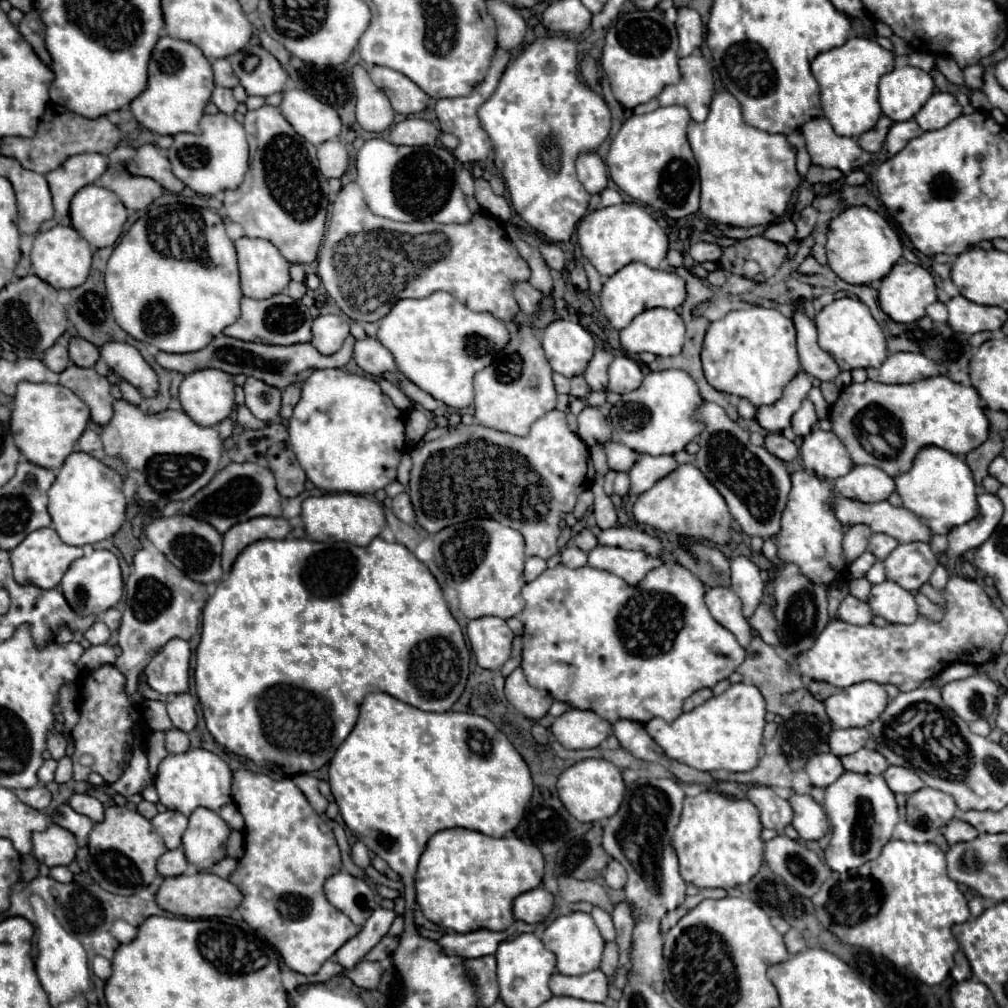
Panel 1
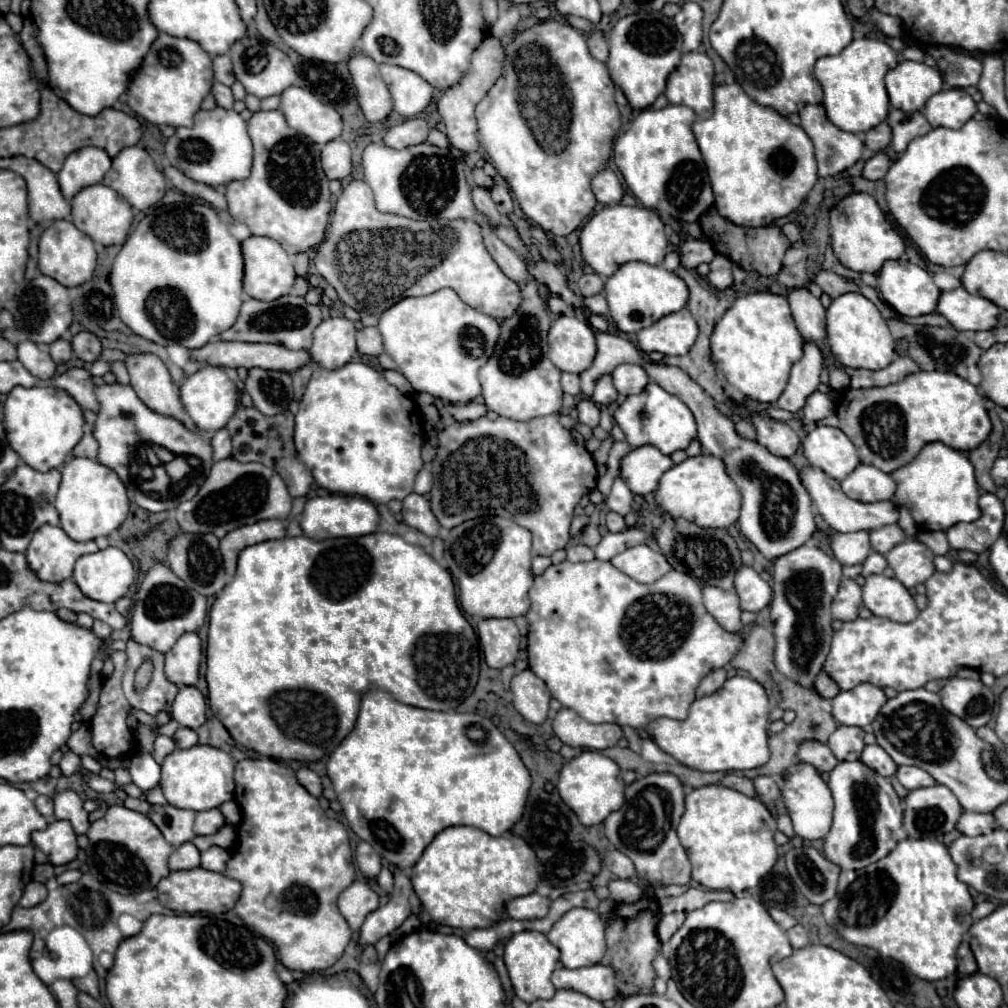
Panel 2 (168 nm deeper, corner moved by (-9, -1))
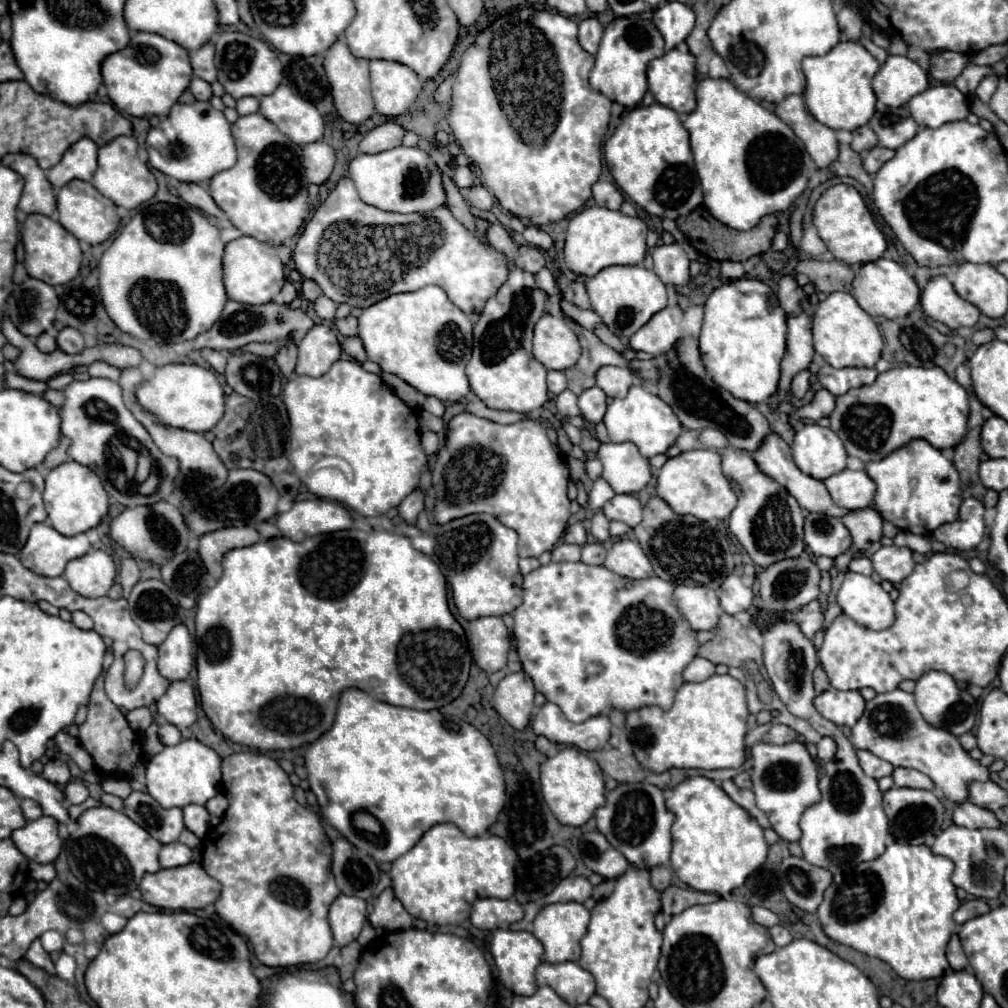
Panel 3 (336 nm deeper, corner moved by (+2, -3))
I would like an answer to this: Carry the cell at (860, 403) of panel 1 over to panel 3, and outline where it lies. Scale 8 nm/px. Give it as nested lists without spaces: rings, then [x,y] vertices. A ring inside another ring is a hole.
[[[893,368],[881,372],[869,388],[849,390],[835,400],[837,406],[829,416],[829,428],[841,438],[847,454],[859,458],[863,464],[883,460],[915,438],[927,440],[935,448],[943,450],[955,448],[967,434],[967,392],[941,368]]]

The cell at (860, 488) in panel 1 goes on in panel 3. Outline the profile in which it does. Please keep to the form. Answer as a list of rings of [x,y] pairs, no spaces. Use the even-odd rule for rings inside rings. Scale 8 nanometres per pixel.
[[[849,468],[829,476],[825,480],[825,486],[833,502],[849,510],[873,506],[873,496],[877,490],[877,486],[873,484],[873,480],[869,480],[869,474],[865,470],[849,470]]]

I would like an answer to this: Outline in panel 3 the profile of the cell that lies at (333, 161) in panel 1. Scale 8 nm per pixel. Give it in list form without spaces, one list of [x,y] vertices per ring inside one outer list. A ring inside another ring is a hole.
[[[313,142],[303,146],[305,178],[311,184],[323,184],[335,166],[335,150],[325,142]]]

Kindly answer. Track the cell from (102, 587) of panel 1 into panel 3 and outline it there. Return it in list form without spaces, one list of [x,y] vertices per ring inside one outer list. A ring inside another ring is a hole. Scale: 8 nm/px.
[[[89,550],[85,556],[71,560],[63,572],[69,586],[85,598],[101,598],[109,592],[117,576],[113,558],[103,550]]]

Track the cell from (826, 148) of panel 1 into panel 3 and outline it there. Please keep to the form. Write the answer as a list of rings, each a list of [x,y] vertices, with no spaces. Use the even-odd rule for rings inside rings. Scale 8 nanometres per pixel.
[[[797,94],[787,96],[783,102],[779,102],[775,106],[777,106],[775,114],[785,124],[789,124],[789,128],[793,128],[793,132],[805,144],[805,150],[817,168],[827,168],[829,164],[833,164],[837,160],[839,142],[837,142],[835,130],[817,122],[809,114],[809,110],[803,106],[801,96],[797,96]]]

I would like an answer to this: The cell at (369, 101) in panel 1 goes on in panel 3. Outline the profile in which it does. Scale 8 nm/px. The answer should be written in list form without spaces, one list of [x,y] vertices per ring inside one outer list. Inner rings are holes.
[[[339,38],[337,44],[333,44],[333,48],[329,48],[329,52],[325,54],[325,72],[331,82],[333,102],[339,116],[343,116],[343,120],[351,124],[361,124],[367,118],[371,118],[371,114],[375,112],[375,106],[371,98],[371,88],[369,88],[369,62],[355,58],[349,52],[349,46],[345,44],[343,38]]]

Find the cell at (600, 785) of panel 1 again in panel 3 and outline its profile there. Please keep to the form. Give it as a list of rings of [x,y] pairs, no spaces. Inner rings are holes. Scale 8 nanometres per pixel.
[[[563,748],[541,764],[541,792],[557,820],[567,826],[583,826],[607,800],[601,768],[577,748]]]

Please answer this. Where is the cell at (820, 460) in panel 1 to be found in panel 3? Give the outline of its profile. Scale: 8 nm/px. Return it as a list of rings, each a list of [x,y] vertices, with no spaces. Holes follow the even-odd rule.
[[[805,424],[791,444],[795,464],[809,476],[825,480],[841,472],[847,464],[847,452],[831,428]]]

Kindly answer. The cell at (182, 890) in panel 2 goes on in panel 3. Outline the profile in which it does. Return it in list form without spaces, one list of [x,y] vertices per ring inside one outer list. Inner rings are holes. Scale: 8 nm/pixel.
[[[191,862],[191,864],[185,864],[181,868],[169,868],[169,870],[143,876],[143,880],[139,884],[139,890],[141,890],[145,902],[149,902],[151,906],[157,906],[157,908],[187,910],[187,912],[201,910],[201,908],[217,902],[217,898],[221,894],[221,884],[217,880],[213,880],[203,870],[201,864],[193,864]],[[169,870],[175,870],[175,872],[169,872]]]

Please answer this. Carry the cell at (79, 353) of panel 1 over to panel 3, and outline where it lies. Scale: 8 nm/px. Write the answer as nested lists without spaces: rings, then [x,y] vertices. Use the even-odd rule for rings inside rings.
[[[63,328],[57,336],[57,346],[67,354],[81,354],[85,350],[85,340],[75,328]]]

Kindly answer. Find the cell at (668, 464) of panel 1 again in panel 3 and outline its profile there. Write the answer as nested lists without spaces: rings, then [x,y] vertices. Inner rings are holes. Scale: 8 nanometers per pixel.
[[[633,442],[601,444],[597,458],[603,464],[603,478],[609,482],[615,494],[633,494],[643,490],[651,476],[651,464],[641,456]]]

